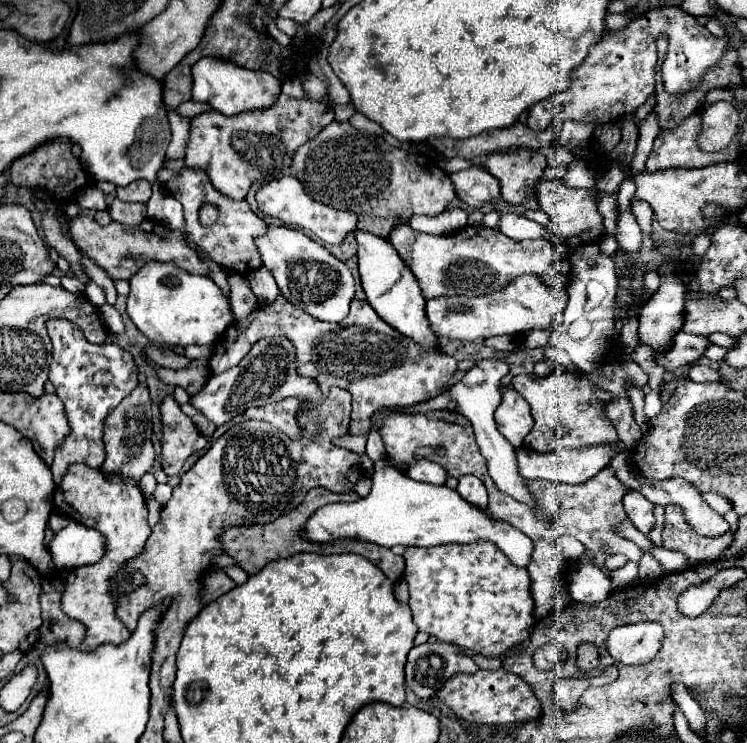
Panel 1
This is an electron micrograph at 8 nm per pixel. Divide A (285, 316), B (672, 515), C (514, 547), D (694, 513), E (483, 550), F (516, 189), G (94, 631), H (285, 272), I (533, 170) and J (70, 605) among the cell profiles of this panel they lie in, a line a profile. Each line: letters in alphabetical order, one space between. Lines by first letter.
A
B
C
D
E
F I
G J
H

